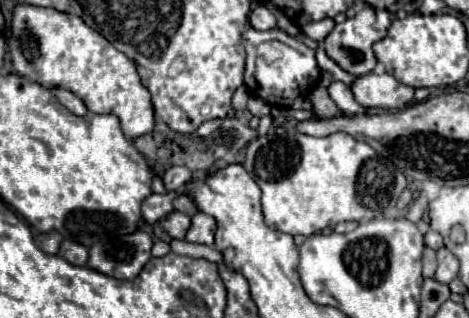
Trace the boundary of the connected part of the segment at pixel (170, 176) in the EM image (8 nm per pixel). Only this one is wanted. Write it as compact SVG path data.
M172 166L170 170L166 170L162 180L168 190L180 190L186 182L192 180L192 172L186 170L186 166Z

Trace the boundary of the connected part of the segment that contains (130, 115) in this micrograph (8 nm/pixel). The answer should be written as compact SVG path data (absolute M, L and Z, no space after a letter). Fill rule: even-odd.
M18 4L12 16L12 34L16 44L10 46L10 54L20 76L46 88L60 86L74 92L94 114L116 114L126 138L138 138L154 130L150 92L140 84L136 64L102 38L102 34L88 28L78 16L62 14L54 8ZM22 40L30 40L38 56L28 58L22 50Z

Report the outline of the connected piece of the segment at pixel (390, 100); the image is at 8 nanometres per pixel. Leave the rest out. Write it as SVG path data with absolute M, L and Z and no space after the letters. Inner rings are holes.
M366 74L352 84L352 92L358 104L364 108L400 110L414 100L414 88L400 84L390 74Z

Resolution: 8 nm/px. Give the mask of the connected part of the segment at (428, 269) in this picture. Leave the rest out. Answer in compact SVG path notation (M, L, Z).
M426 248L422 262L424 262L424 278L432 278L436 272L436 252L432 248Z

